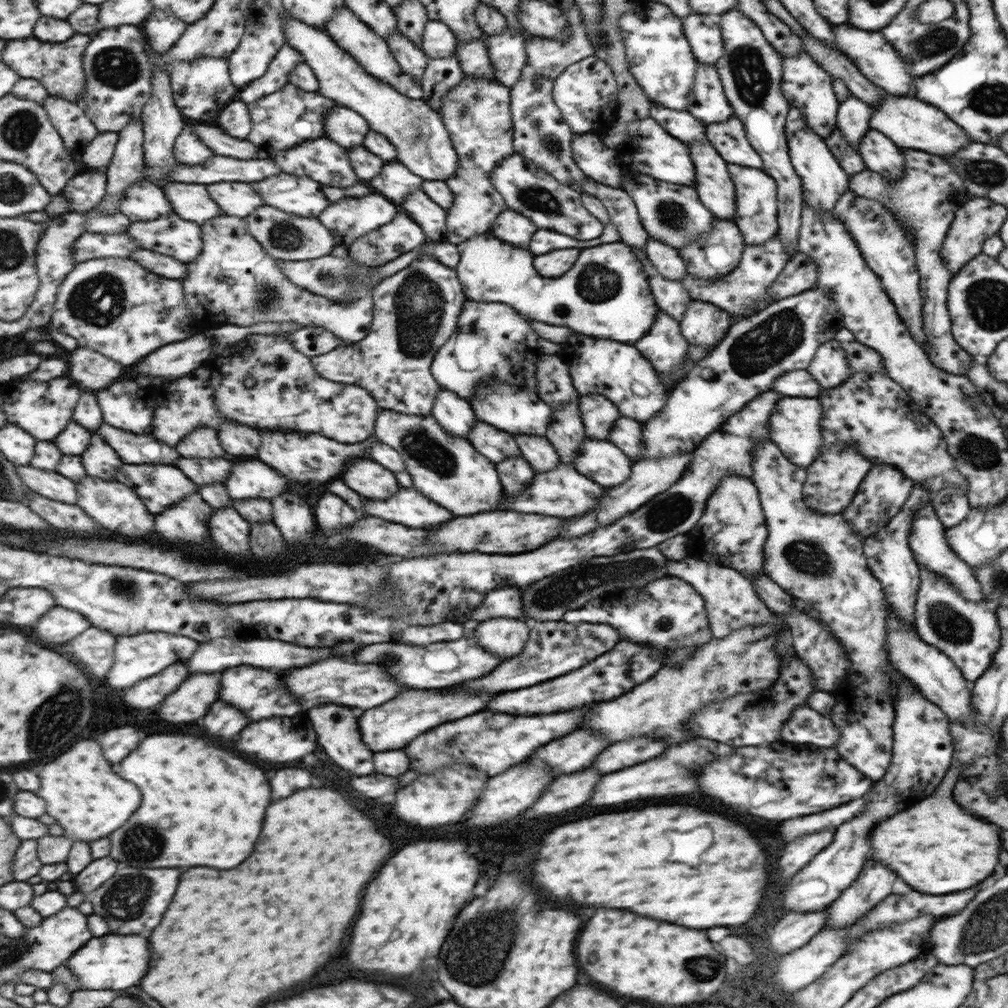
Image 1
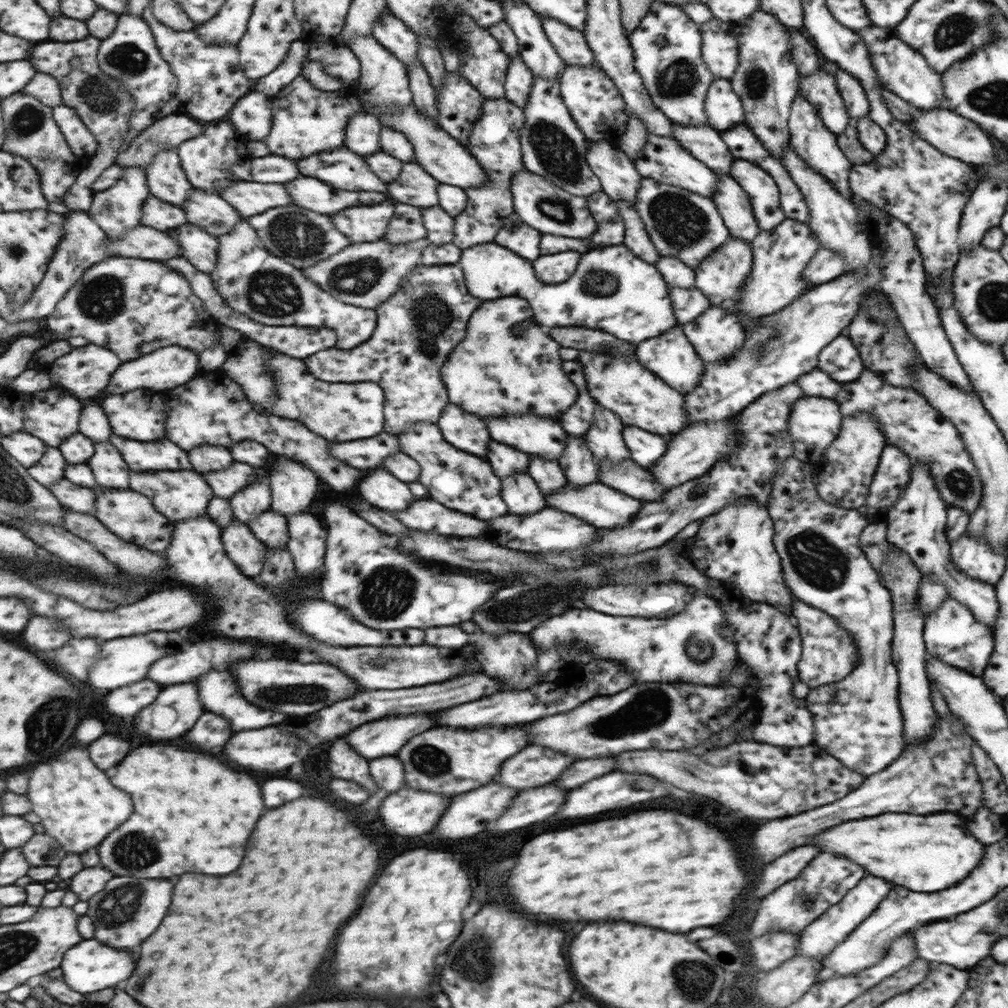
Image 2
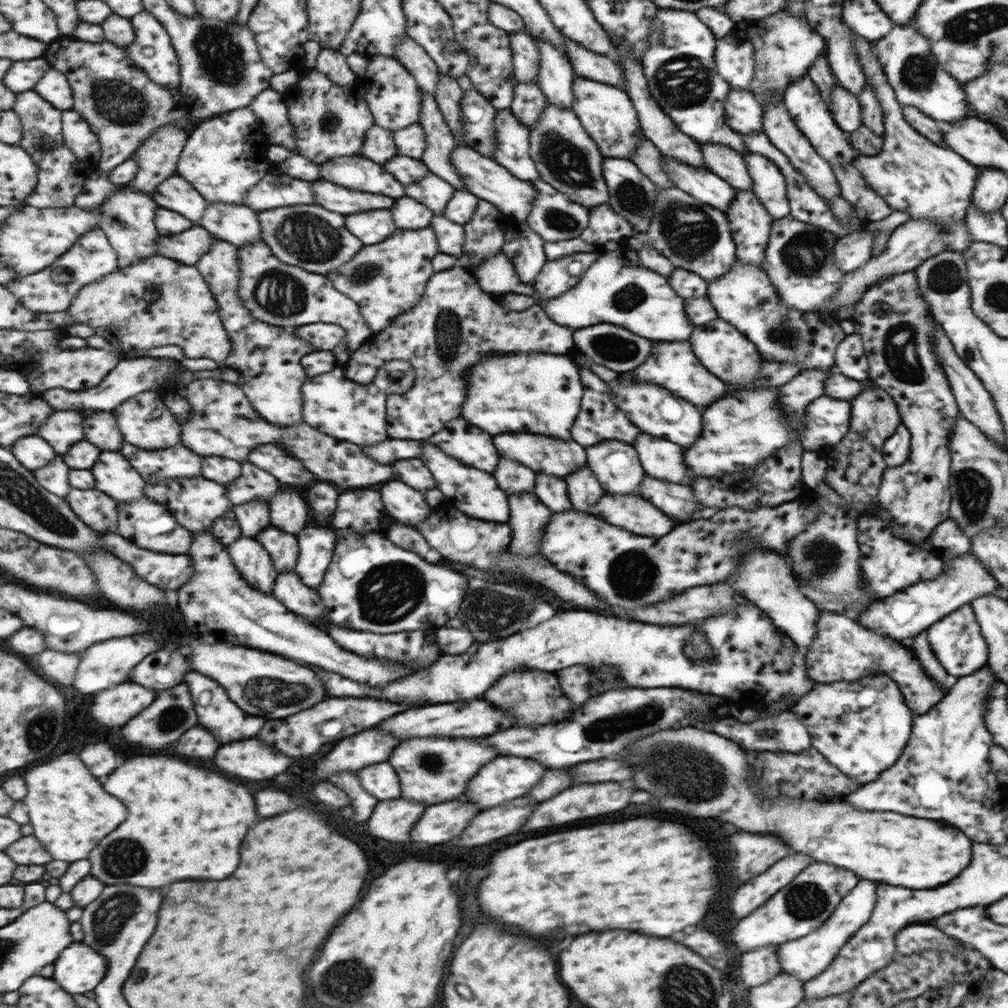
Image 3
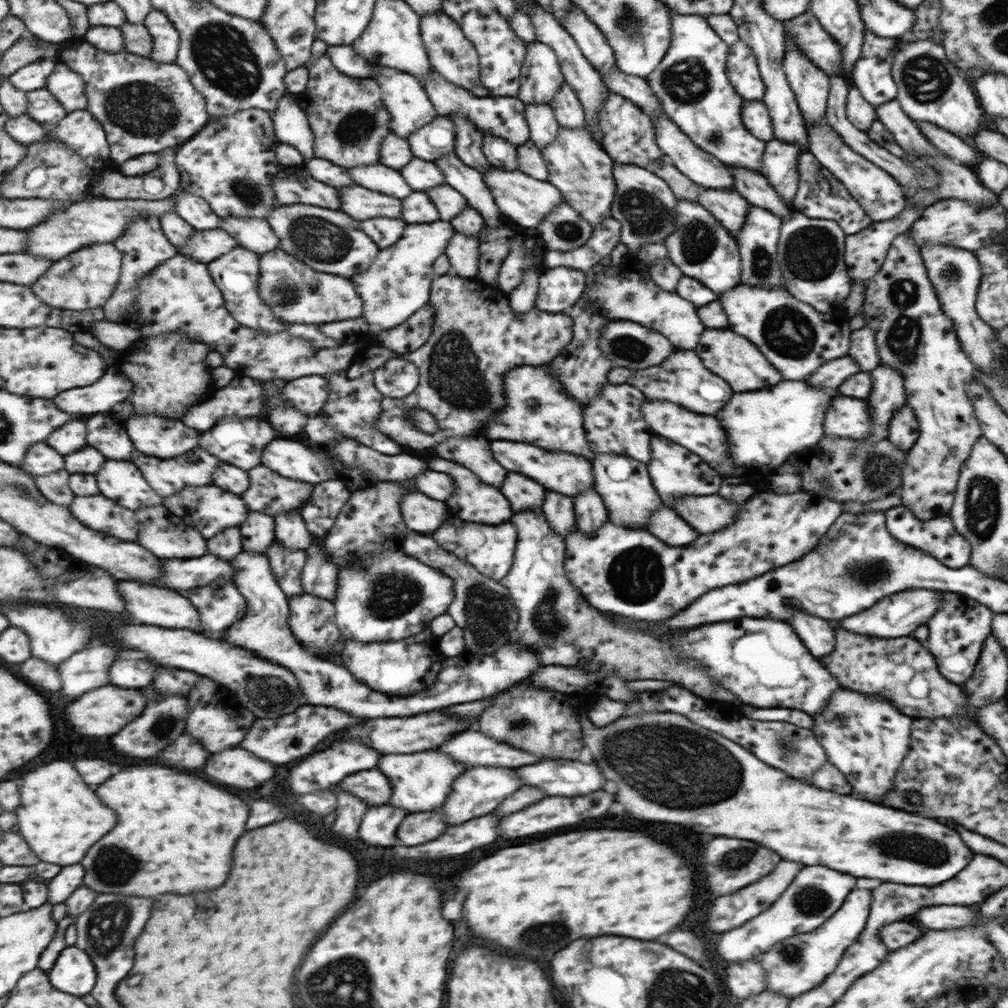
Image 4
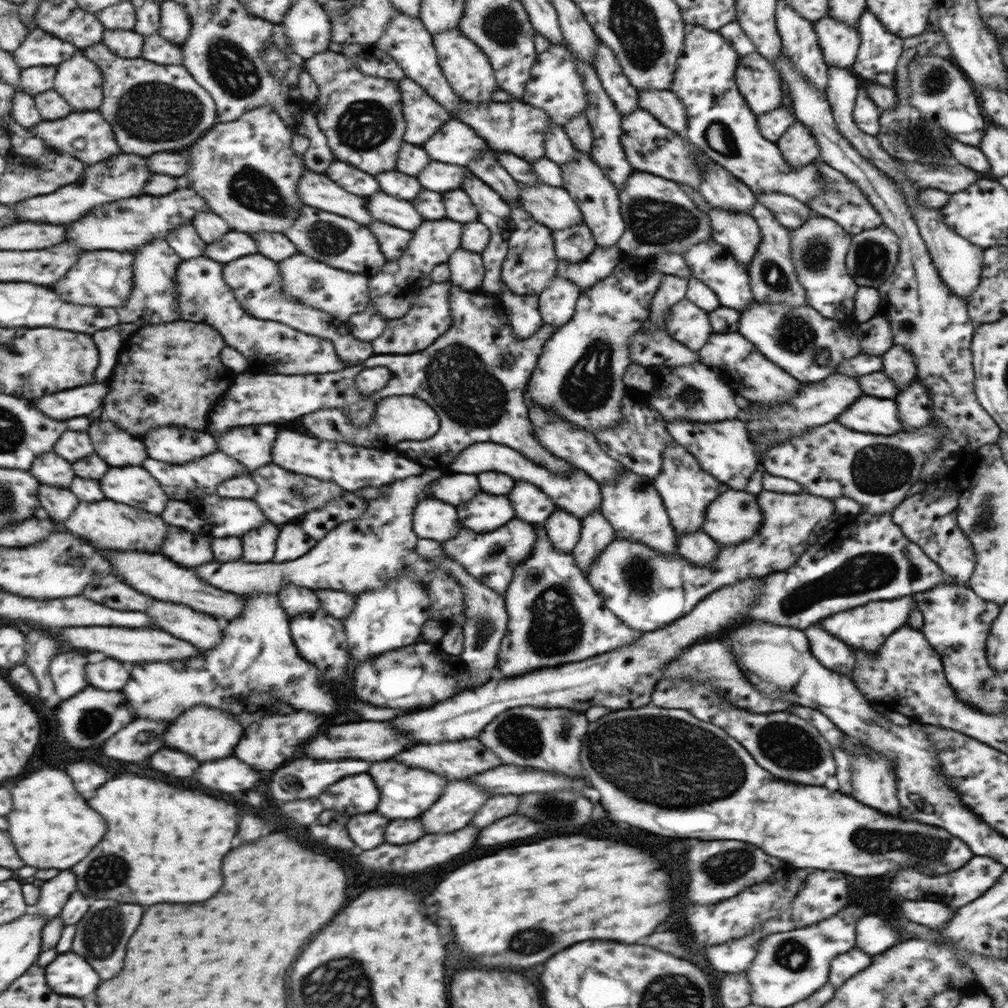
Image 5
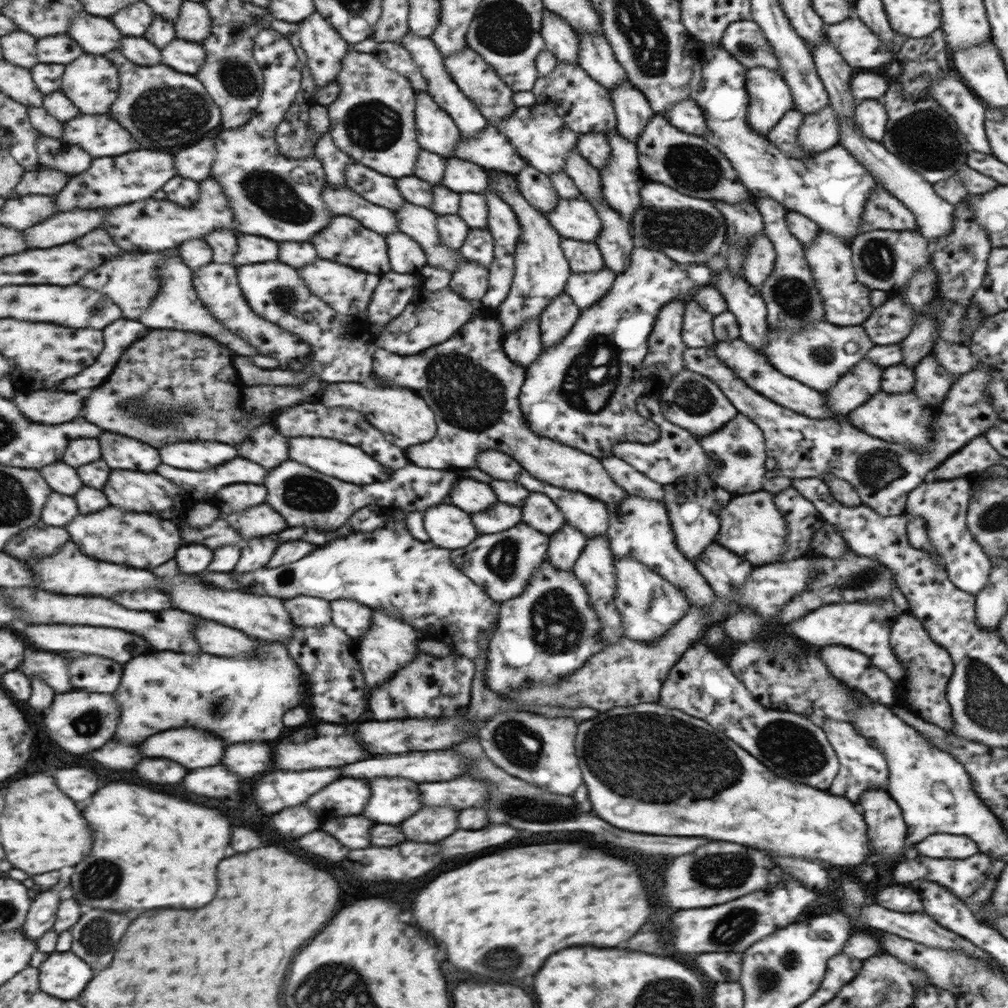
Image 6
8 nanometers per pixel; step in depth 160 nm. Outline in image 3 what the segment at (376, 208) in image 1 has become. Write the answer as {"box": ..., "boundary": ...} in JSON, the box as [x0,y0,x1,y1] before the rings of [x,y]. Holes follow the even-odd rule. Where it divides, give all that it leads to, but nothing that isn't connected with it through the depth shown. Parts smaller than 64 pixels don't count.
{"box":[346,210,395,245],"boundary":[[[373,210],[347,217],[346,226],[356,234],[365,245],[374,245],[389,238],[395,230],[390,210]]]}

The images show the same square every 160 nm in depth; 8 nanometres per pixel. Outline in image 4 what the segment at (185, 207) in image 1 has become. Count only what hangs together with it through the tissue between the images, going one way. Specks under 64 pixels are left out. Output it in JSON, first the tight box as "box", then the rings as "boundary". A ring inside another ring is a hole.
{"box":[220,216,280,255],"boundary":[[[229,216],[220,220],[220,228],[234,236],[241,247],[259,255],[280,248],[280,238],[267,219]]]}

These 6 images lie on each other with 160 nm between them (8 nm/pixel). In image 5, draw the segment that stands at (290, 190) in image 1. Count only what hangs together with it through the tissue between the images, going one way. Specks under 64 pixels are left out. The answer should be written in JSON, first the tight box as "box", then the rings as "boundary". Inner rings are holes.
{"box":[366,191,425,231],"boundary":[[[381,191],[376,195],[366,197],[367,209],[373,215],[373,219],[391,226],[406,230],[415,231],[425,220],[413,209],[411,202],[389,196]]]}

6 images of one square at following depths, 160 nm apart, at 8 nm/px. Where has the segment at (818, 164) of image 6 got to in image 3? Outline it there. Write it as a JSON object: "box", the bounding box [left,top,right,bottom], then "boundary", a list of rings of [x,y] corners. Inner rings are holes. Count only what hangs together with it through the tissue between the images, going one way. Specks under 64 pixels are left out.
{"box":[640,8,747,154],"boundary":[[[658,8],[648,30],[648,47],[640,63],[647,88],[672,123],[697,144],[723,144],[739,154],[747,154],[744,138],[725,121],[725,98],[731,89],[717,74],[716,38],[693,11]]]}

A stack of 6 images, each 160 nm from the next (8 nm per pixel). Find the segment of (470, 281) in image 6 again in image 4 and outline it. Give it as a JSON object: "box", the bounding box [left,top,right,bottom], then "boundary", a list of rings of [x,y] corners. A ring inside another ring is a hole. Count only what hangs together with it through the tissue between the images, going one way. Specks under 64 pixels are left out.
{"box":[444,233,478,279],"boundary":[[[453,233],[444,250],[449,263],[448,274],[464,279],[475,278],[478,265],[478,239],[463,233]]]}

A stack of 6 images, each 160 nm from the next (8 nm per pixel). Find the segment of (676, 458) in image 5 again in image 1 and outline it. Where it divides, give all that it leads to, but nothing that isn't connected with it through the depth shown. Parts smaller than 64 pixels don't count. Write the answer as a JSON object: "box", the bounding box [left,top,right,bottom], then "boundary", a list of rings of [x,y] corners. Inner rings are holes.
{"box":[608,417,642,458],"boundary":[[[621,417],[609,429],[608,441],[620,448],[629,458],[634,458],[642,451],[640,423],[636,420]]]}

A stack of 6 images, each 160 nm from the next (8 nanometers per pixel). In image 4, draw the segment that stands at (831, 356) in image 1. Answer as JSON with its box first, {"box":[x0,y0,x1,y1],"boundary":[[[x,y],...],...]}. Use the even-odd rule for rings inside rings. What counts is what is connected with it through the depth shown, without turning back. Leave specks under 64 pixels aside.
{"box":[846,323,880,373],"boundary":[[[868,323],[851,334],[851,348],[846,355],[859,367],[861,372],[869,373],[880,362],[877,355],[875,332],[870,329]]]}

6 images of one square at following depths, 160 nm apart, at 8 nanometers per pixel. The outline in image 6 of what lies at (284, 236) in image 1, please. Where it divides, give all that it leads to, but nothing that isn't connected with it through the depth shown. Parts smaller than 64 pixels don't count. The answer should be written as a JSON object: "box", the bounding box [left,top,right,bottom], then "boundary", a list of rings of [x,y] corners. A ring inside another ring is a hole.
{"box":[312,215,391,274],"boundary":[[[335,215],[335,218],[320,230],[312,240],[319,258],[340,262],[363,270],[369,274],[387,274],[391,269],[389,262],[389,245],[385,235],[366,227],[364,223],[349,216]]]}

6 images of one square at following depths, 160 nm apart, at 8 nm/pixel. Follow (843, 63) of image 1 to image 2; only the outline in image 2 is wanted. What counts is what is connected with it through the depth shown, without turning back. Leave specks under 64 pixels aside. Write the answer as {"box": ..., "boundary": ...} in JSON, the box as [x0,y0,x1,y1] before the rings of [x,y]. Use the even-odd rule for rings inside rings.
{"box":[881,89,996,165],"boundary":[[[886,89],[881,90],[881,97],[885,100],[885,105],[889,108],[889,112],[892,112],[892,115],[897,120],[901,123],[905,122],[915,132],[915,135],[921,138],[921,141],[925,141],[937,148],[937,151],[941,151],[953,158],[961,159],[970,165],[992,163],[996,159],[993,146],[989,142],[989,136],[968,119],[962,118],[960,115],[954,114],[945,108],[937,110],[914,109]]]}

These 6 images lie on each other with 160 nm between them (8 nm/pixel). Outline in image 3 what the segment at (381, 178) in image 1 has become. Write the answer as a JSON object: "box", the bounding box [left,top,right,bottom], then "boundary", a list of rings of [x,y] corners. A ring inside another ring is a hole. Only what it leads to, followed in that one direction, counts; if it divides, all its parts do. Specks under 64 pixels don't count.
{"box":[402,171,454,216],"boundary":[[[427,171],[426,175],[417,182],[402,185],[404,196],[416,199],[432,211],[434,216],[441,216],[445,210],[448,198],[452,195],[454,188],[441,180],[436,174]]]}

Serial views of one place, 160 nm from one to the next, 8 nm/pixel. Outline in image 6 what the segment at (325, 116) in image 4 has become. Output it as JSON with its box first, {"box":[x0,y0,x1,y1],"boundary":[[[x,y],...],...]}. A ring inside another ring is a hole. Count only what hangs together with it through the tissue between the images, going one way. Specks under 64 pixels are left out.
{"box":[328,50,421,178],"boundary":[[[351,50],[343,57],[342,64],[343,68],[336,80],[341,86],[341,94],[328,106],[331,127],[329,134],[335,140],[335,145],[352,156],[357,163],[387,174],[389,178],[411,176],[421,150],[414,125],[415,89],[403,75],[385,67],[382,58],[376,54]]]}

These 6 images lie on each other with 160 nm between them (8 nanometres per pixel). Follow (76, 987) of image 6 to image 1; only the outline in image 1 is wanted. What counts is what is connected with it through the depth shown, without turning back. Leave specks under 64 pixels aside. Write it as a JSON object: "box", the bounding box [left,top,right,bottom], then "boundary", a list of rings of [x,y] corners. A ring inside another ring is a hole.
{"box":[68,934,149,991],"boundary":[[[109,934],[101,938],[93,937],[88,944],[80,948],[68,961],[69,968],[79,979],[83,990],[121,991],[141,984],[149,972],[149,940],[139,934]]]}

